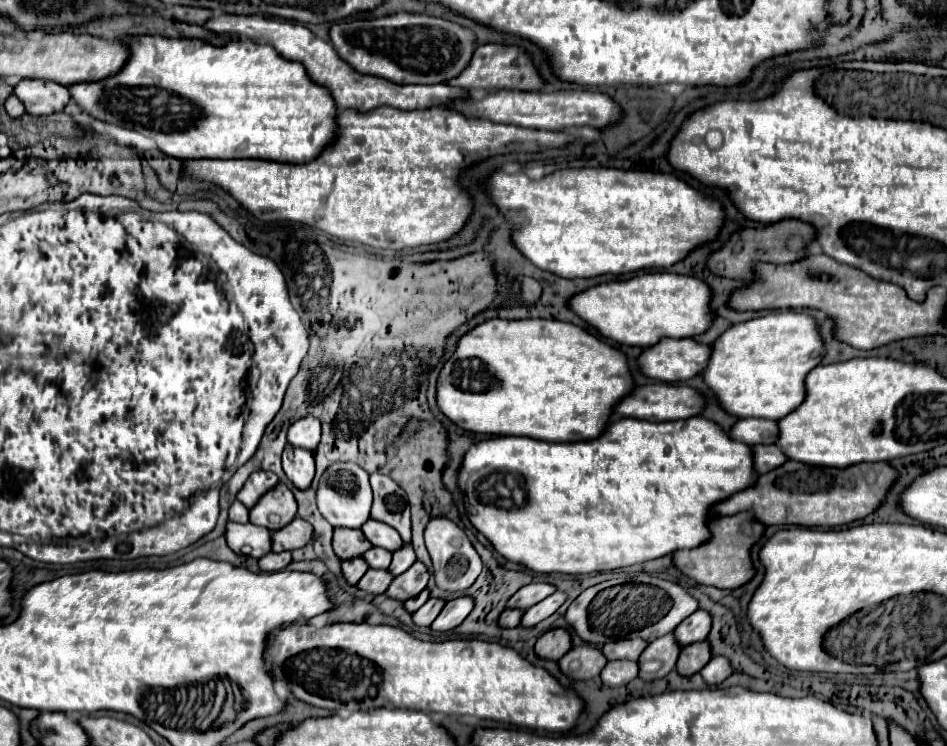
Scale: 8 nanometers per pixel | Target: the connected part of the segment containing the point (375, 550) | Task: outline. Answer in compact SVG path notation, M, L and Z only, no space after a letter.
M372 547L370 551L364 553L364 561L370 565L370 569L388 569L392 559L392 553L380 547Z

